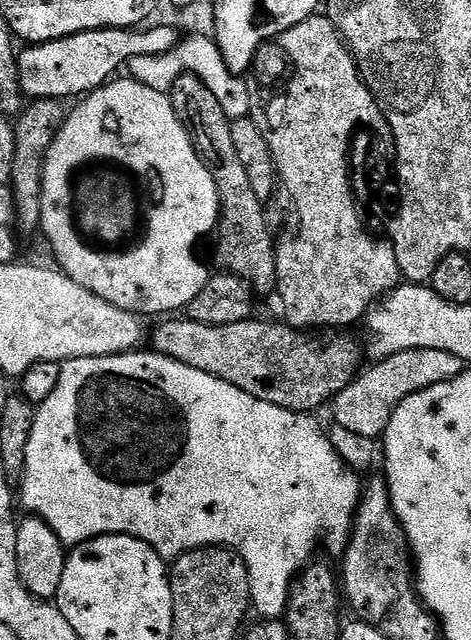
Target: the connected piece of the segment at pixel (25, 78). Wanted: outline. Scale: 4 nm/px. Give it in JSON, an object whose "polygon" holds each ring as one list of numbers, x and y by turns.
{"polygon":[[103,27,97,31,74,33,70,37,49,43,25,46,25,51,21,50,16,60,20,89,32,101,75,100,104,86,117,73,123,72,120,70,123,67,125,70,134,57,158,57,162,53,170,53,170,49,174,49,182,38,181,32,176,32,172,27,147,27]]}

